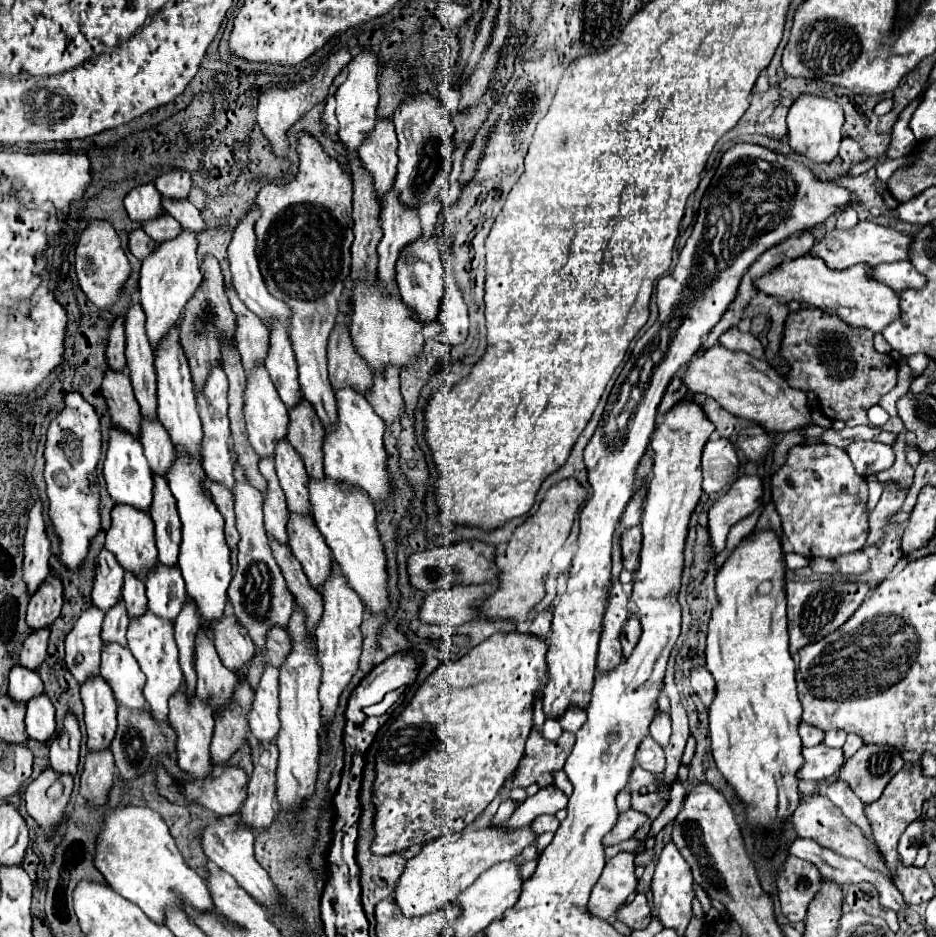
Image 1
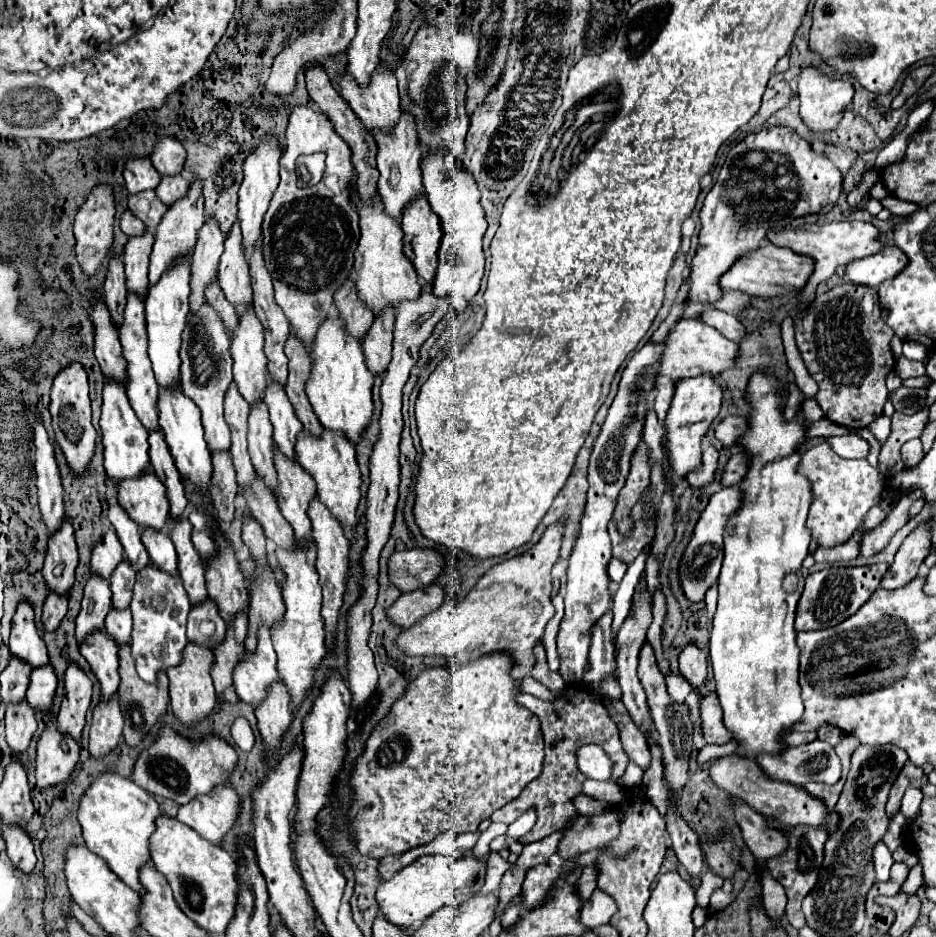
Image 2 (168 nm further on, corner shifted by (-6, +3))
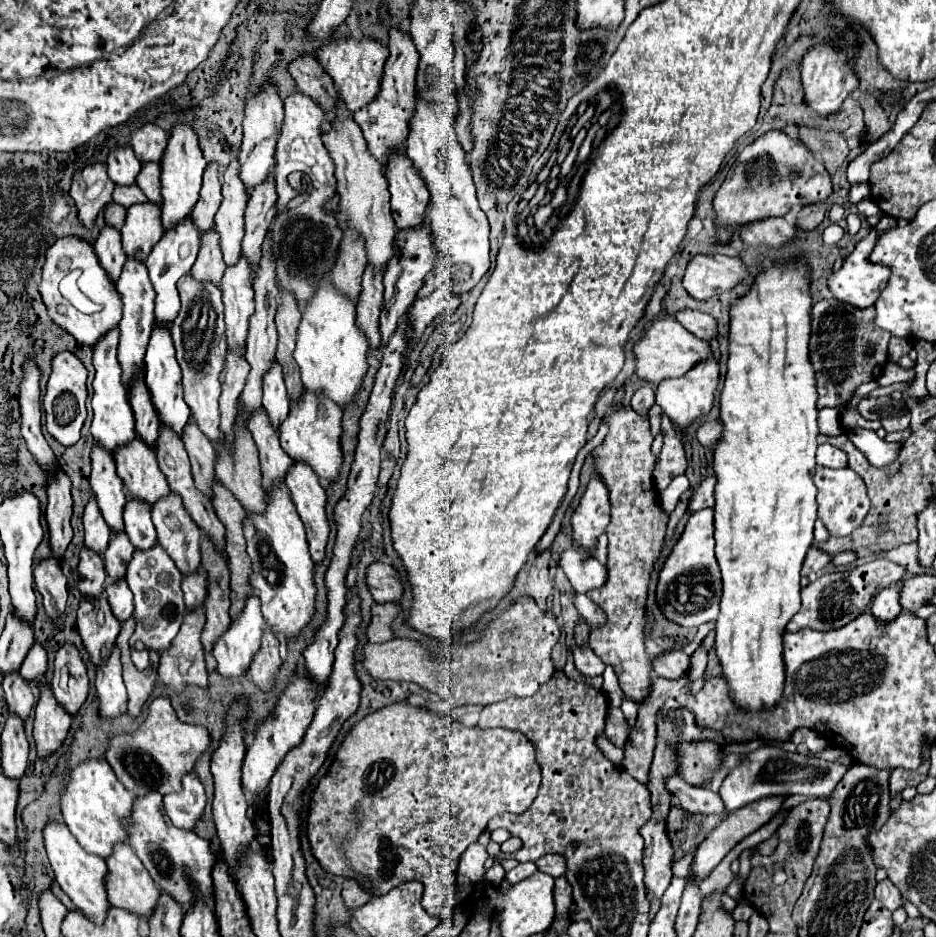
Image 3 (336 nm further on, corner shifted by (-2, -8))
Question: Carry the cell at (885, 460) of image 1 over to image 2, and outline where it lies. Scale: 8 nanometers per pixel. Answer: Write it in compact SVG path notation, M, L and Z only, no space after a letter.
M848 433L842 437L830 437L828 443L840 457L846 457L846 459L866 459L870 453L870 443L856 433Z

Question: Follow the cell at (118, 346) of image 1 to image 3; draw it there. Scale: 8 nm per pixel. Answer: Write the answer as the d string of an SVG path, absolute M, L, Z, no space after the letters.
M104 226L100 230L100 236L94 242L94 248L96 248L100 262L104 264L104 270L116 282L120 278L122 266L126 262L124 248L122 248L122 242L120 242L120 232L112 226Z

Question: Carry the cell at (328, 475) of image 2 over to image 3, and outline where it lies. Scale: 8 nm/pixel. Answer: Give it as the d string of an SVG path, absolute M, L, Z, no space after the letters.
M312 392L300 394L300 400L290 404L288 418L280 424L280 444L286 454L294 460L302 460L314 468L320 478L328 478L330 482L338 476L342 464L340 452L340 434L342 434L342 408L336 408L332 400L324 400L324 396L312 396Z

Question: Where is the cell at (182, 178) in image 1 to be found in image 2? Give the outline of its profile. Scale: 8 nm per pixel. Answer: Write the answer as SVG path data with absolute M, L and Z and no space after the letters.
M166 137L154 147L150 161L156 167L156 171L162 175L180 175L184 171L186 149L176 139Z

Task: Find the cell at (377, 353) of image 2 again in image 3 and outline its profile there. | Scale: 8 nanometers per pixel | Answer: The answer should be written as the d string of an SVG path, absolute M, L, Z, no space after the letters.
M368 268L362 274L362 292L358 298L358 326L364 328L368 336L368 346L370 350L380 348L380 332L378 332L378 316L382 308L382 298L384 298L384 286L382 286L382 276L380 272L372 272Z

